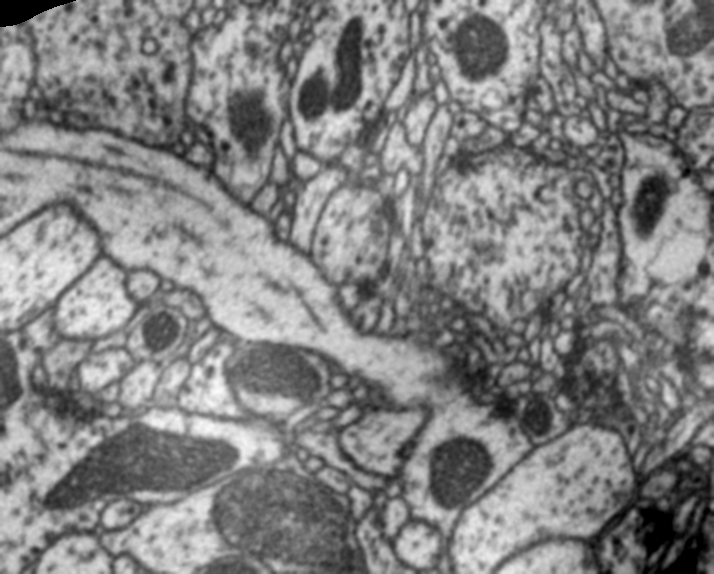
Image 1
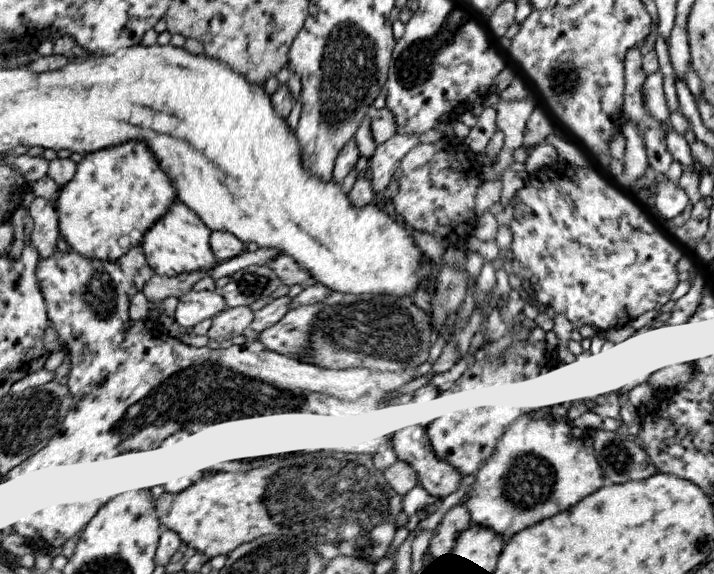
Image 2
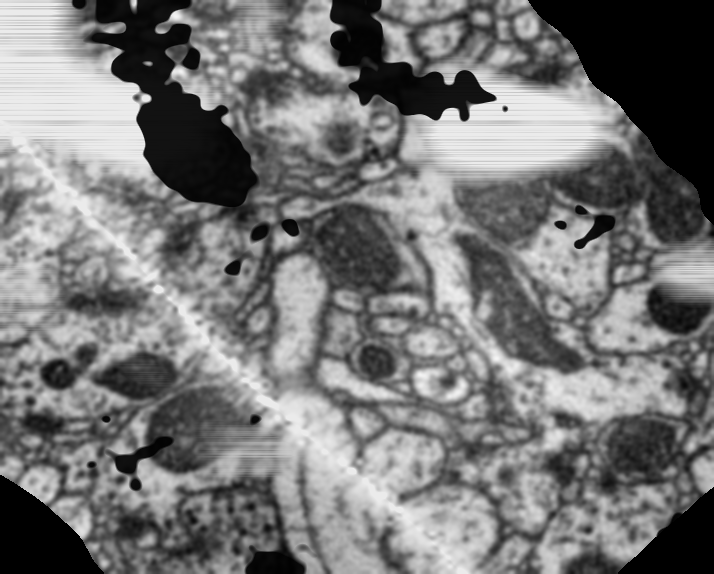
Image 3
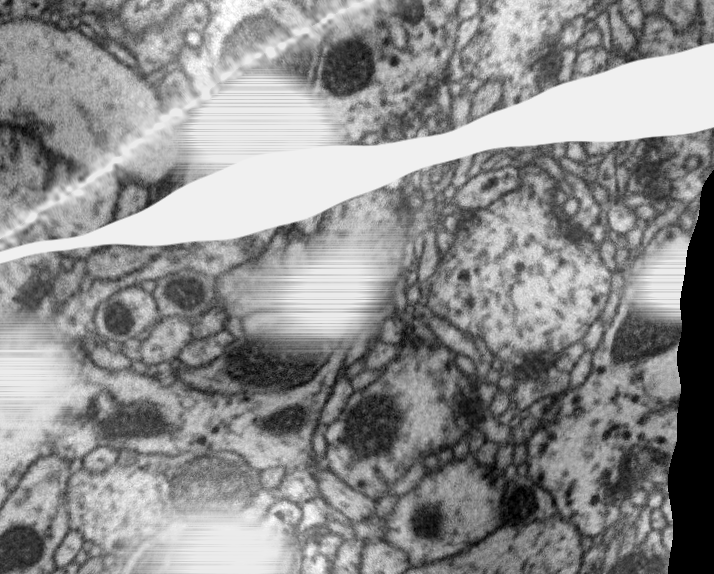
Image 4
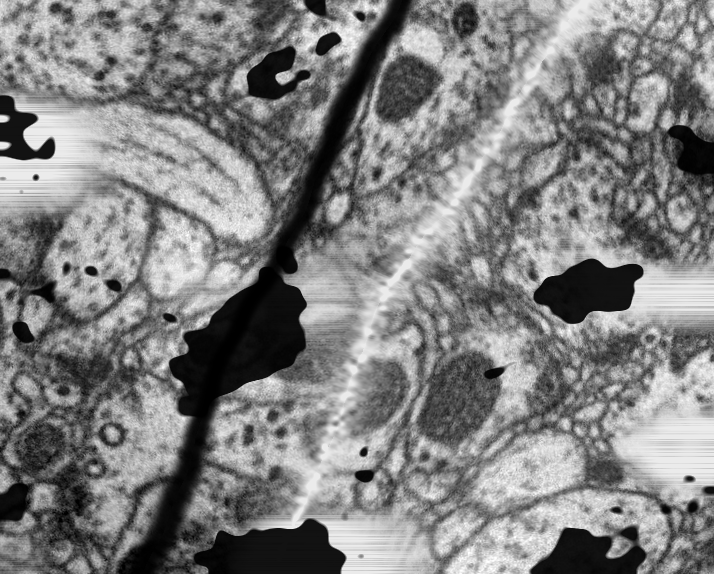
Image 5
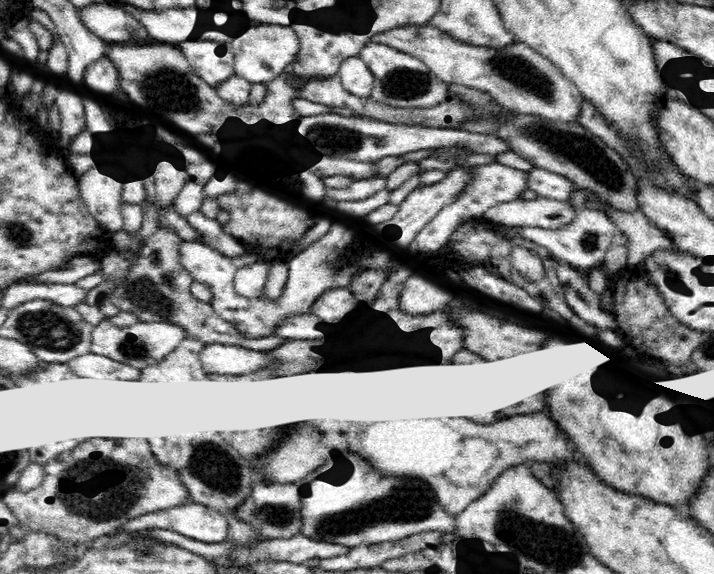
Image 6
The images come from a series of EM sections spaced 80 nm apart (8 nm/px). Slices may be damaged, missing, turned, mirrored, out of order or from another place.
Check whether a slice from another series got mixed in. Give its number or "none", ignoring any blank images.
6

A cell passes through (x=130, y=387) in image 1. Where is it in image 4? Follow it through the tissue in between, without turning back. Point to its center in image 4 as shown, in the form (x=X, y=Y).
(x=165, y=340)

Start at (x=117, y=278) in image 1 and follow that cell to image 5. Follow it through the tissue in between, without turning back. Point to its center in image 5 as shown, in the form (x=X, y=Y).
(x=179, y=254)

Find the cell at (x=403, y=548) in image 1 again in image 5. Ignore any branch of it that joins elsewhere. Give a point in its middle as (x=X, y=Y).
(x=457, y=528)

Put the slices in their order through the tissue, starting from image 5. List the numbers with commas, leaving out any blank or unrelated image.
5, 4, 3, 2, 1

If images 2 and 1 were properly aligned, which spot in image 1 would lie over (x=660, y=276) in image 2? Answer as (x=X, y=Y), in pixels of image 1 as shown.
(x=570, y=234)

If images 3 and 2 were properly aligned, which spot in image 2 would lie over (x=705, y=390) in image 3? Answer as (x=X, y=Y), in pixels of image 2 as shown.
(x=18, y=548)

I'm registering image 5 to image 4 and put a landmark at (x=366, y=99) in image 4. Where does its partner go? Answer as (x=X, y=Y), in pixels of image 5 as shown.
(x=417, y=116)

